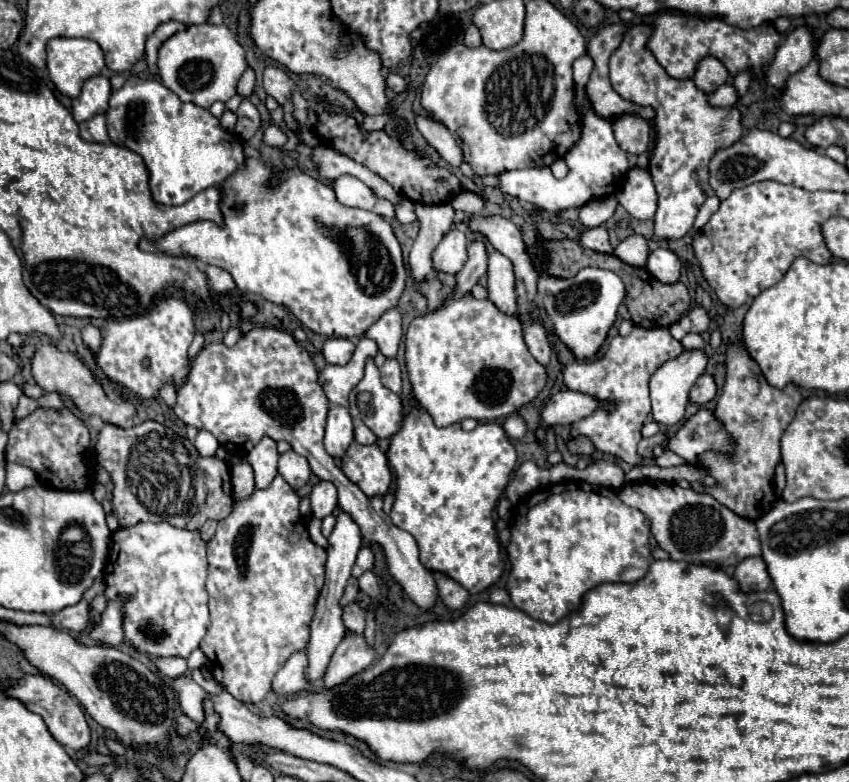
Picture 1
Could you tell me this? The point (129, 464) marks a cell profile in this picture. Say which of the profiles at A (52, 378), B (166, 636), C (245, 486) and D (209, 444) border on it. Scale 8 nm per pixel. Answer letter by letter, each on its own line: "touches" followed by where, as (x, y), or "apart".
A: touches (120, 426)
B: touches (160, 522)
C: touches (231, 485)
D: touches (199, 453)

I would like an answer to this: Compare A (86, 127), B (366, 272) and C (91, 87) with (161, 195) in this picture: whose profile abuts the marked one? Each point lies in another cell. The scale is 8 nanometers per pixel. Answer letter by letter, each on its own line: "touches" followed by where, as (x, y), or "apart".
A: touches (106, 128)
B: touches (227, 177)
C: touches (108, 101)

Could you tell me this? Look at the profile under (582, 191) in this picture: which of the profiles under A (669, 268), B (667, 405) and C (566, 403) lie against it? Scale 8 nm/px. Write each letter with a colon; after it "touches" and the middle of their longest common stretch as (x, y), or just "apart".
A: apart
B: apart
C: apart

